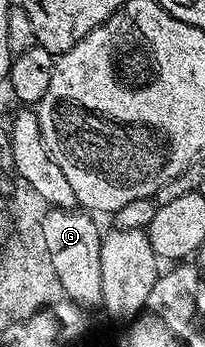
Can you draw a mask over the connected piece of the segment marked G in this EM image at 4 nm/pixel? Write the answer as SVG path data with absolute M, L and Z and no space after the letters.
M50 208L44 218L45 241L52 266L56 266L56 278L60 278L65 299L87 310L97 309L102 303L100 290L100 246L103 233L98 232L95 217L86 210L74 208Z

